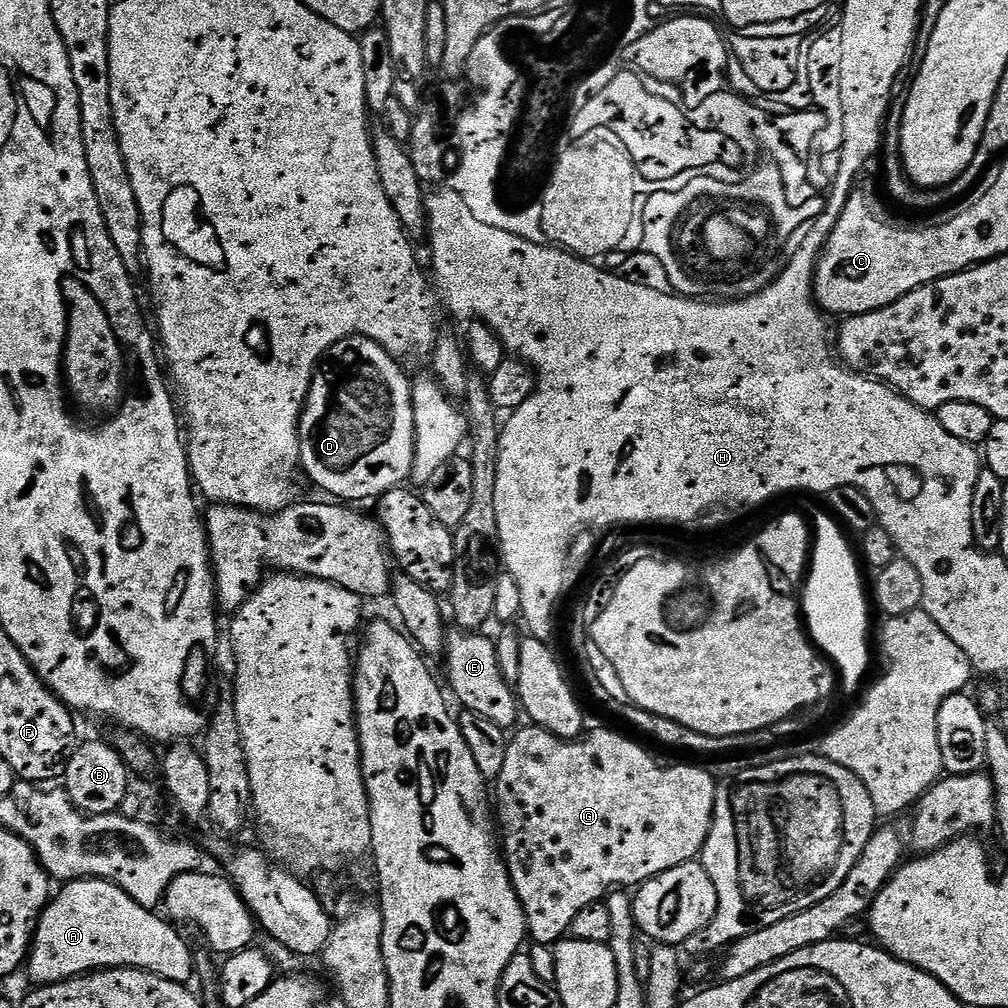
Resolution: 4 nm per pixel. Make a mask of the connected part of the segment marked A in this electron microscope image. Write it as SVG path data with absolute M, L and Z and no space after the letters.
M99 879L73 880L61 888L41 914L32 937L26 971L33 985L57 984L102 968L137 968L170 982L181 982L180 972L193 971L192 948L180 937L181 929L140 906L126 890Z

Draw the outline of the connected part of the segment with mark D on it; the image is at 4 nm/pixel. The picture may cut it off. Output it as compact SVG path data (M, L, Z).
M347 336L346 338L342 338L340 341L328 351L327 354L324 355L324 359L320 361L318 365L318 371L313 375L312 385L310 386L310 390L308 391L308 401L304 403L304 415L300 417L300 464L302 465L302 472L305 472L306 475L309 476L310 479L313 480L314 483L317 484L318 487L321 488L324 492L329 492L329 497L335 498L340 502L356 502L352 500L371 500L375 501L377 498L384 496L388 491L392 491L395 488L401 487L411 477L412 475L412 467L414 466L414 458L416 457L416 427L414 426L414 406L412 405L412 386L413 381L411 379L408 380L408 376L406 373L400 369L401 361L397 359L397 357L392 356L390 353L385 350L378 342L374 342L370 338L366 338L365 336Z

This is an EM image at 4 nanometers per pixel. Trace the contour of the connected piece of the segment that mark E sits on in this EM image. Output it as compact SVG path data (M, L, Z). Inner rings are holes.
M452 630L446 636L446 657L448 656L448 684L454 695L460 699L460 708L482 714L490 718L494 726L505 730L517 727L516 719L521 719L522 709L513 685L506 682L498 662L496 640L493 637L480 636L479 631L465 632ZM516 724L516 725L515 725ZM513 727L513 728L512 728Z

